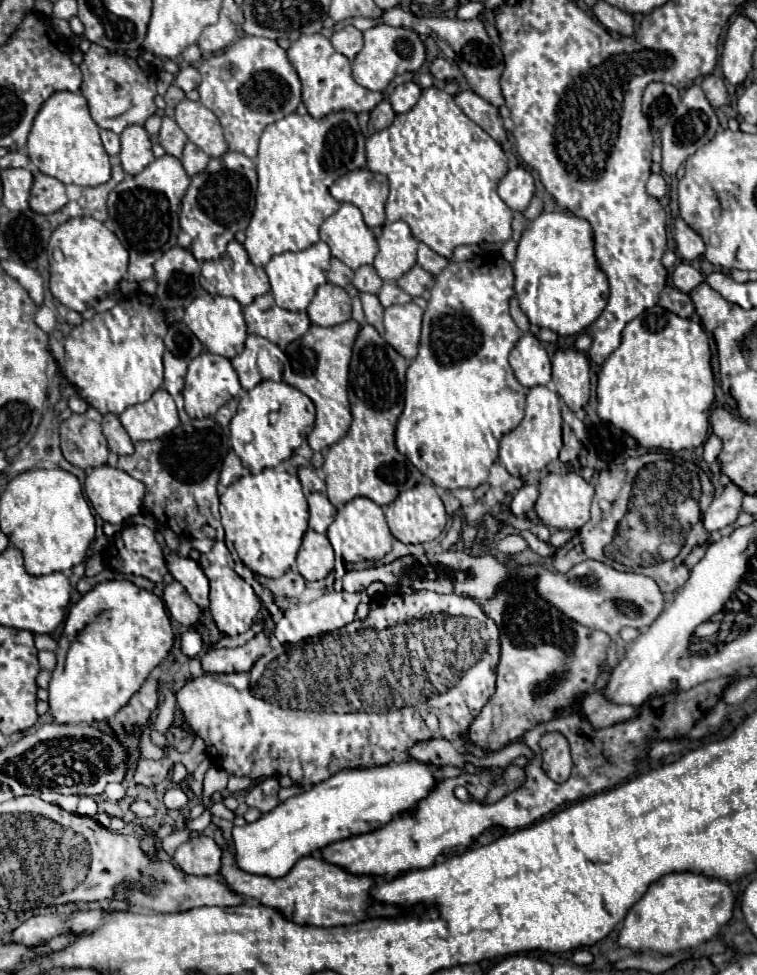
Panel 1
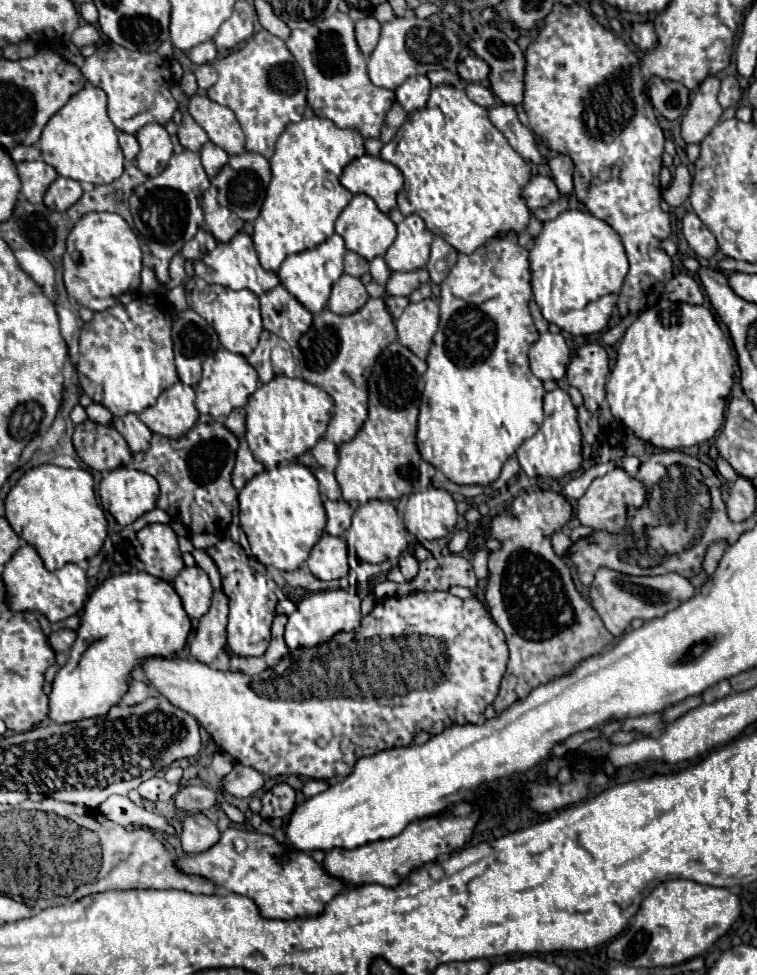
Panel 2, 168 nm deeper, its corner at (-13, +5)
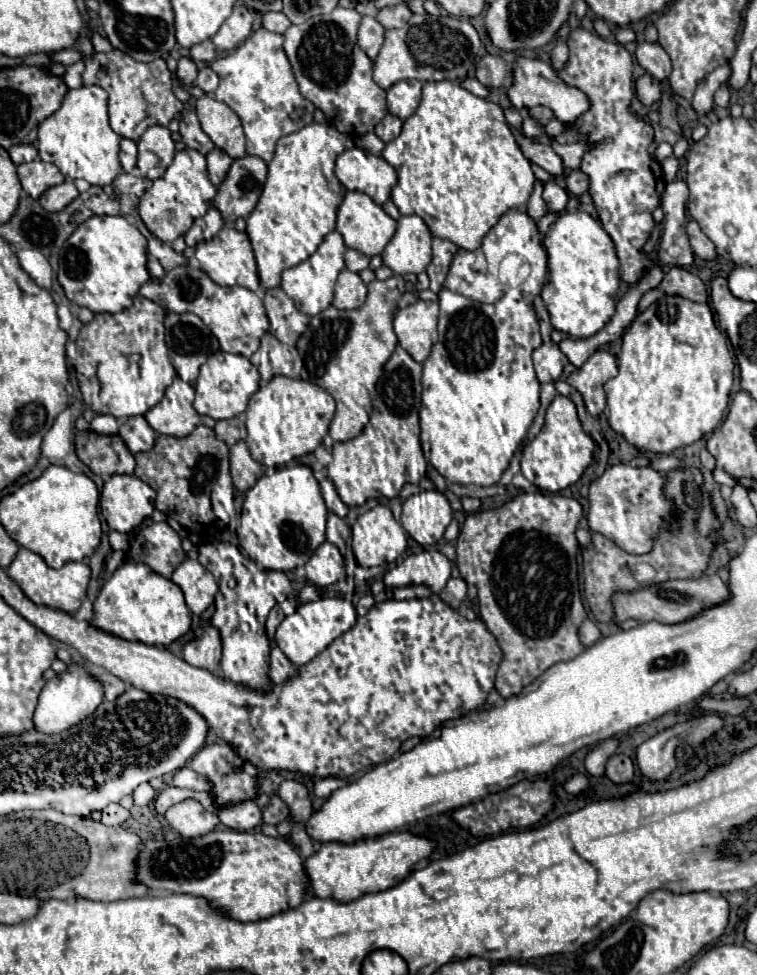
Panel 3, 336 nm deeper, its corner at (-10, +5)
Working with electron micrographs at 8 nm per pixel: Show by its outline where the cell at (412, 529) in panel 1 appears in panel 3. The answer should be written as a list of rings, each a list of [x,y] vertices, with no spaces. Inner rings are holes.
[[[438,490],[418,492],[402,504],[402,526],[404,530],[422,546],[436,544],[450,520],[452,520],[452,508],[448,498]]]

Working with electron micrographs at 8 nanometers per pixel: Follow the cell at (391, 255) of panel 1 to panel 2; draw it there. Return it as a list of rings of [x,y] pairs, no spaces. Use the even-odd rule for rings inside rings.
[[[417,214],[405,216],[405,220],[401,224],[397,224],[397,238],[395,238],[395,242],[385,252],[387,266],[393,272],[409,272],[409,270],[423,268],[427,264],[427,260],[429,260],[431,240],[433,240],[433,232],[425,226],[425,222],[423,222],[421,216],[417,216]]]

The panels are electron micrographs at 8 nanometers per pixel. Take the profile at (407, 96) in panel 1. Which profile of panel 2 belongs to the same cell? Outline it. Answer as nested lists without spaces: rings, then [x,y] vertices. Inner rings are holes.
[[[411,76],[397,90],[395,100],[403,106],[405,112],[415,112],[423,108],[431,92],[431,82],[427,76]]]

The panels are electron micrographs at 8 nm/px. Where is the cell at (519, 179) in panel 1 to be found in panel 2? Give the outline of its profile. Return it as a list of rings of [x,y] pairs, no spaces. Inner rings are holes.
[[[533,176],[533,180],[525,186],[523,190],[523,198],[527,200],[527,206],[533,210],[549,206],[551,202],[559,200],[559,190],[555,186],[555,182],[549,176]]]

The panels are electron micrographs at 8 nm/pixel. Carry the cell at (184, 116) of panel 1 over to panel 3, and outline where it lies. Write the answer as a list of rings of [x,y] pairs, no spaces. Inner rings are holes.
[[[204,94],[196,100],[196,114],[202,130],[216,144],[216,148],[228,152],[228,156],[232,158],[246,156],[242,124],[226,104]]]

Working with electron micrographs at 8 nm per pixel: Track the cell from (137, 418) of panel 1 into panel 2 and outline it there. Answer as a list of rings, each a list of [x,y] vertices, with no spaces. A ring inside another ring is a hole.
[[[177,382],[167,388],[153,406],[143,410],[139,418],[151,432],[167,438],[179,438],[187,434],[199,418],[195,408],[195,390],[183,382]]]

